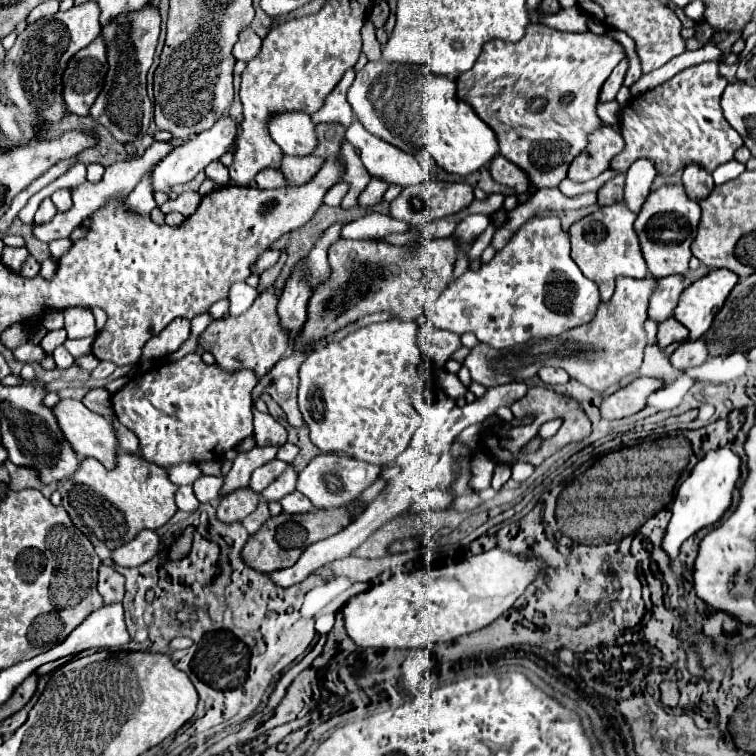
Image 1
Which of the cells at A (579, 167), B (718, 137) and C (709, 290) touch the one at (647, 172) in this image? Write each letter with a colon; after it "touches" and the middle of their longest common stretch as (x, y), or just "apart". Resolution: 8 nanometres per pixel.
A: apart
B: touches (643, 158)
C: apart

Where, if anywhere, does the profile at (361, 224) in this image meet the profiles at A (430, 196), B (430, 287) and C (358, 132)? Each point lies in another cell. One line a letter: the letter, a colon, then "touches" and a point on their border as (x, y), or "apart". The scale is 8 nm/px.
A: touches (400, 220)
B: touches (361, 239)
C: apart

